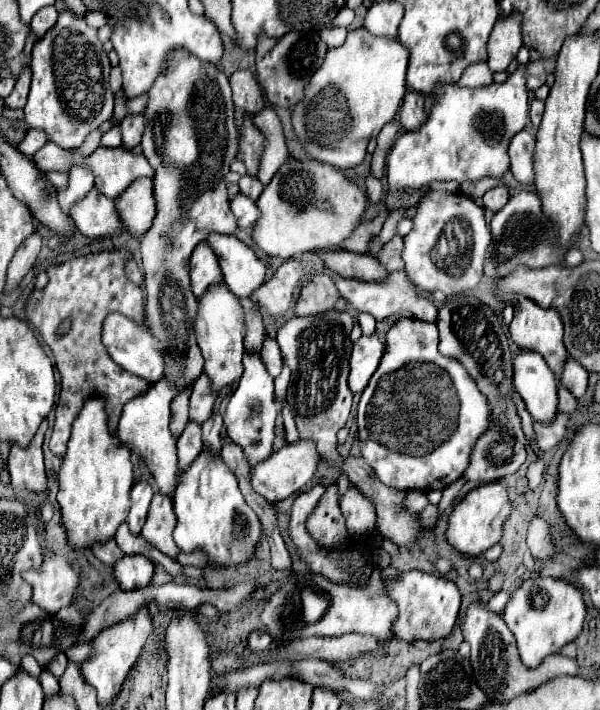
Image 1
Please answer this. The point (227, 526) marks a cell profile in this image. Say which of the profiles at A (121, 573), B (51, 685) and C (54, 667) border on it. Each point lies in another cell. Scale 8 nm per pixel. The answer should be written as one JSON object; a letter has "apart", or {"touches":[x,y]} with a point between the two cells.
{"A":"apart","B":"apart","C":"apart"}

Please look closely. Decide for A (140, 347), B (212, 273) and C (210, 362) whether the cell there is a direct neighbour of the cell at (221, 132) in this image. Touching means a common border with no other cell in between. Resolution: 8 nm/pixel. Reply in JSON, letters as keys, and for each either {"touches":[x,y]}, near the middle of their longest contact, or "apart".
{"A":{"touches":[160,347]},"B":{"touches":[189,269]},"C":{"touches":[196,338]}}

